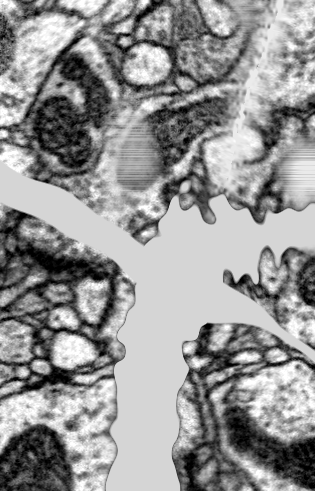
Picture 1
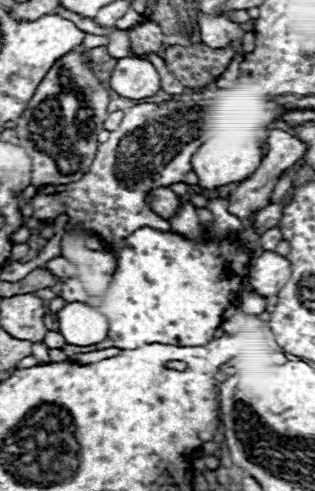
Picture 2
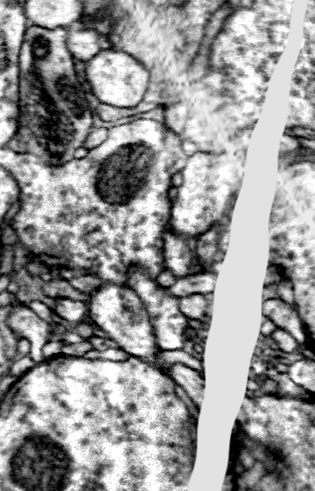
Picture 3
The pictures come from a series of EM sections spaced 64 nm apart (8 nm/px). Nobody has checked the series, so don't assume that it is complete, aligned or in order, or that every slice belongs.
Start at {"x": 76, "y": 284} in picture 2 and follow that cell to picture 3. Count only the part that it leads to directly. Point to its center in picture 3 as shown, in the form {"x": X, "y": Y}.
{"x": 75, "y": 311}

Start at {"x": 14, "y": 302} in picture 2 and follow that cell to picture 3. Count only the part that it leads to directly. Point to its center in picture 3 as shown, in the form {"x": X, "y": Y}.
{"x": 23, "y": 321}

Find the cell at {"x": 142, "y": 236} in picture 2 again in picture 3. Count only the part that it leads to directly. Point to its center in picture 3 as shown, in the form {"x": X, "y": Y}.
{"x": 169, "y": 325}

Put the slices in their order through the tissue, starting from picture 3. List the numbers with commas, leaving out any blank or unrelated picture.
3, 1, 2

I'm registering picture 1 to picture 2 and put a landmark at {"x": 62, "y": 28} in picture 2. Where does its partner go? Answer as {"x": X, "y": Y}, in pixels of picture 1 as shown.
{"x": 68, "y": 26}

